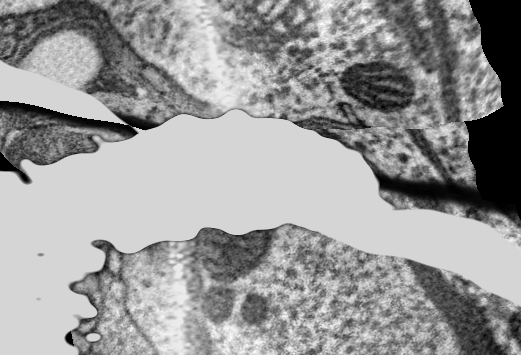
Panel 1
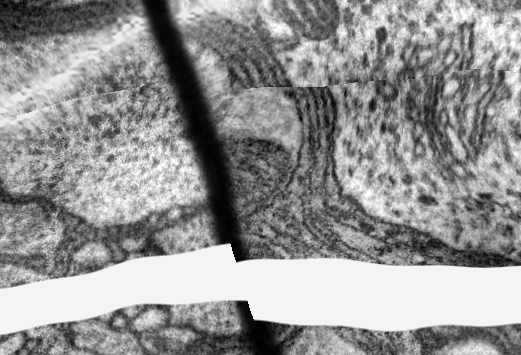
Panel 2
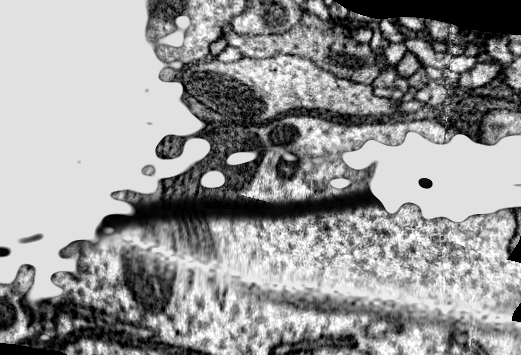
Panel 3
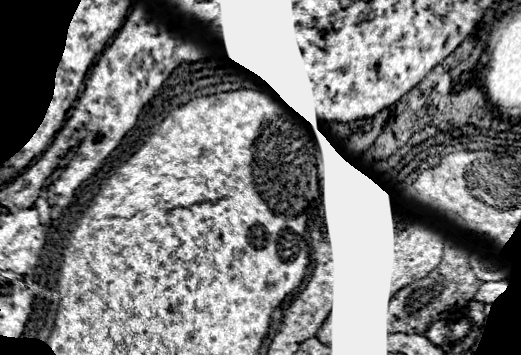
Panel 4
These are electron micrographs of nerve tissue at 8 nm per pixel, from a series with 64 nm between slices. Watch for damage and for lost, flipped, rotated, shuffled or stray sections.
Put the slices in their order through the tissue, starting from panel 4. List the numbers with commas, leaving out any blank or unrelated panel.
4, 3, 1, 2

